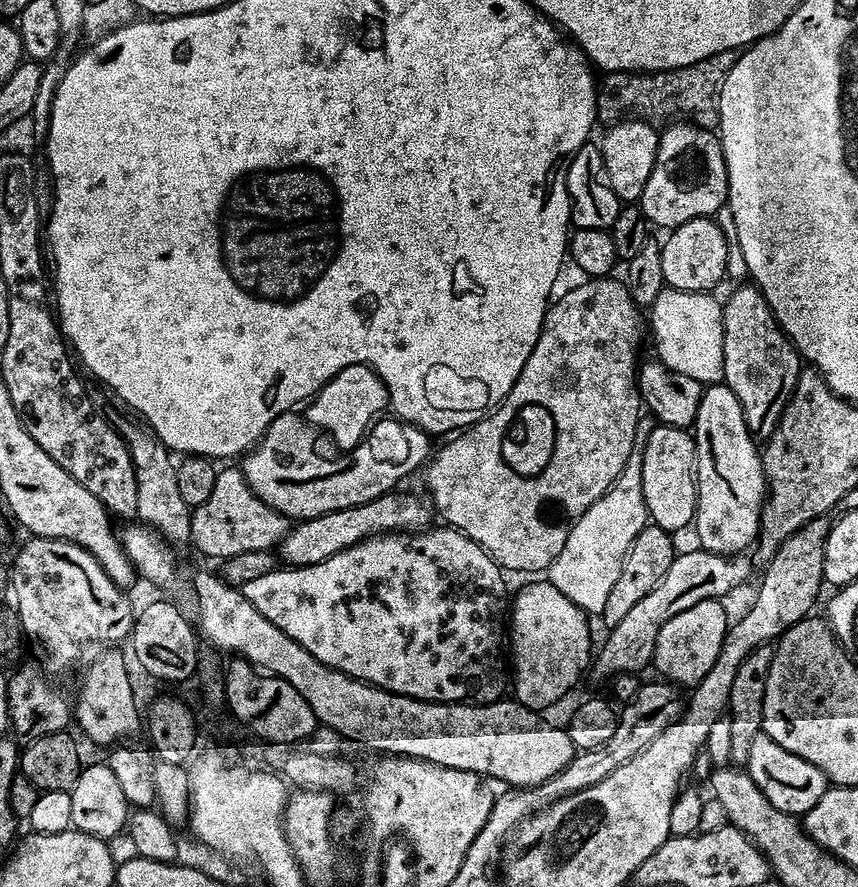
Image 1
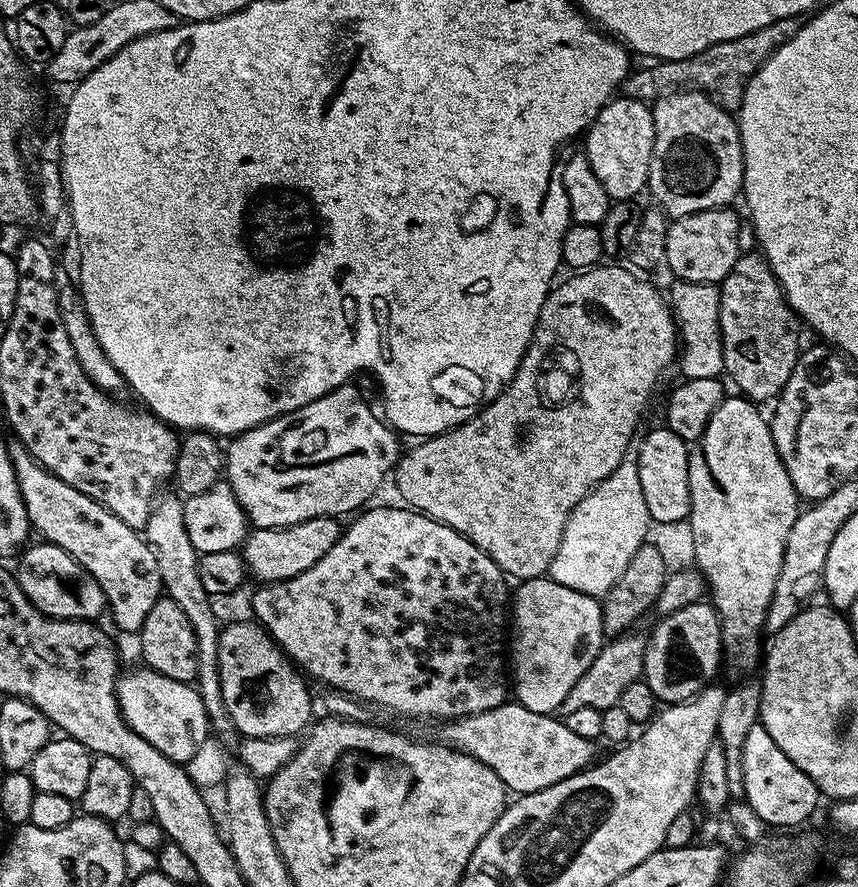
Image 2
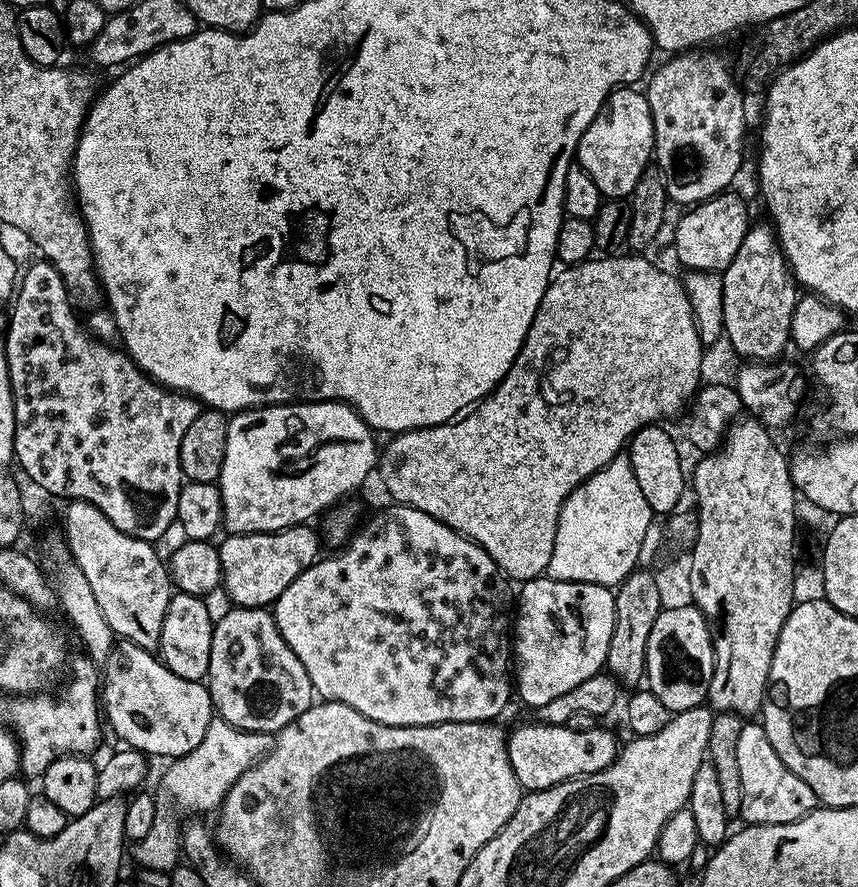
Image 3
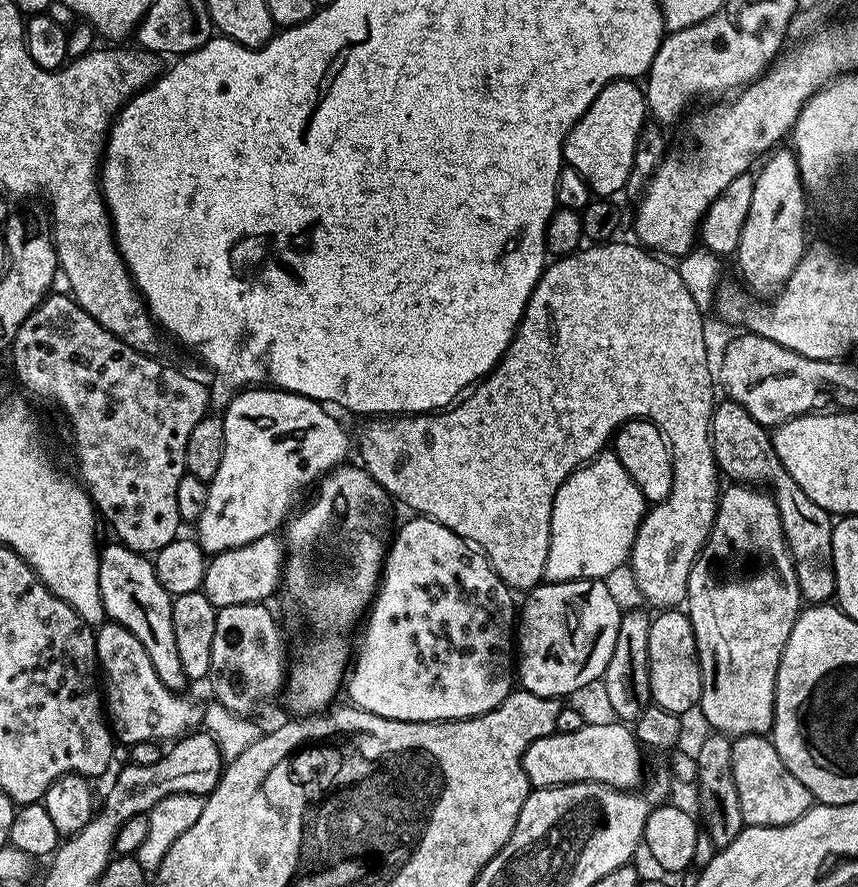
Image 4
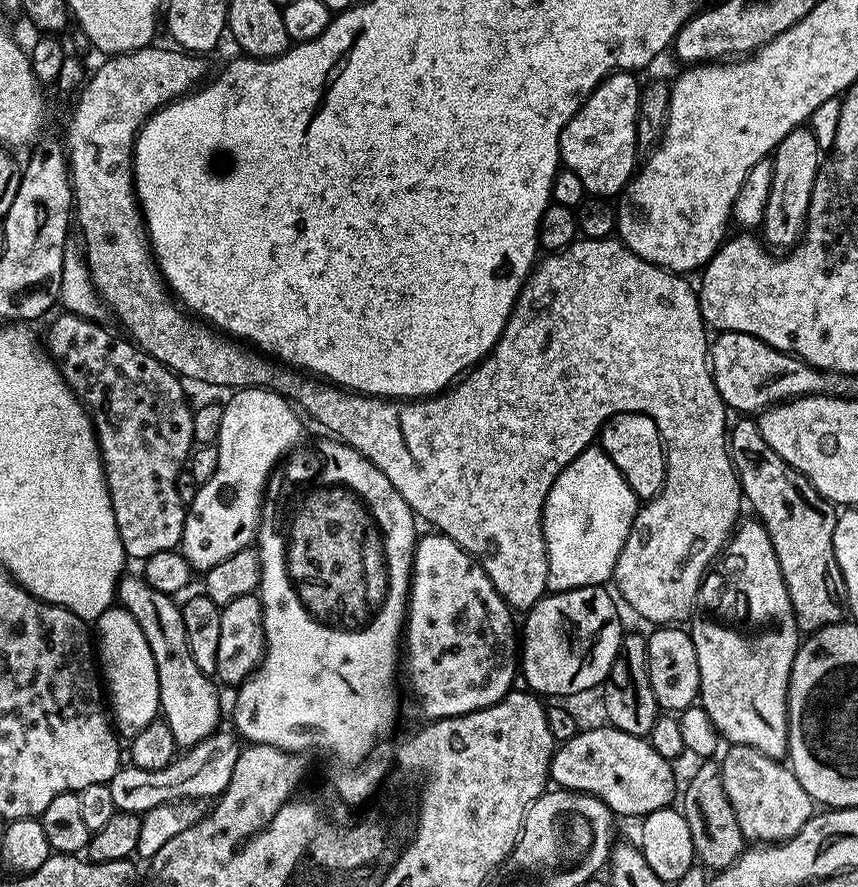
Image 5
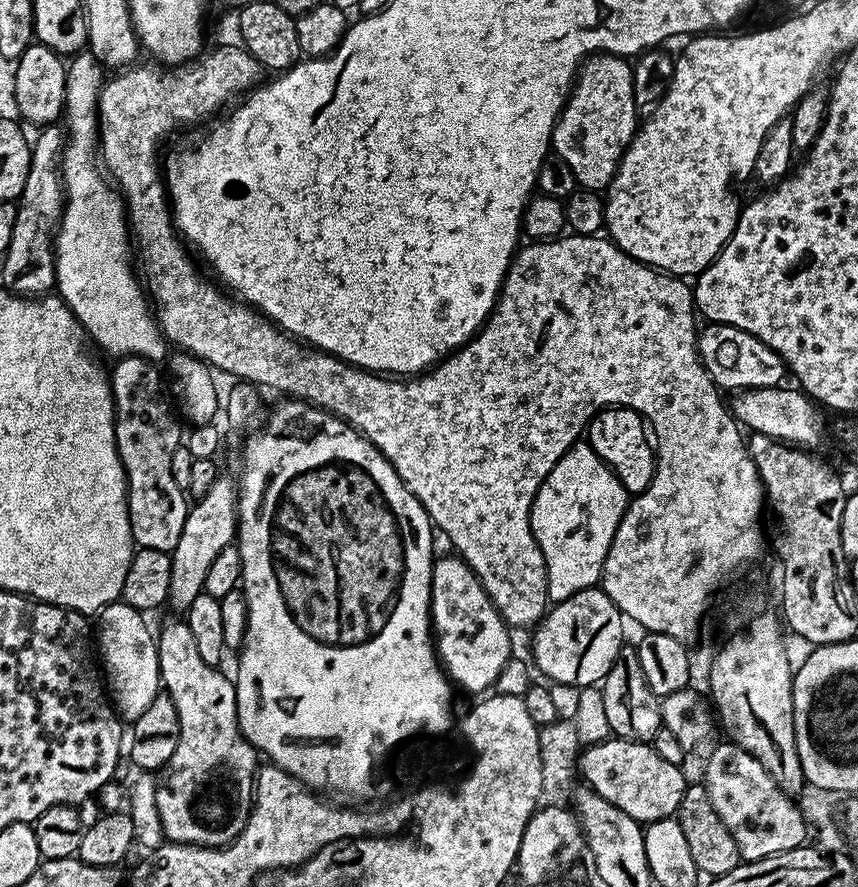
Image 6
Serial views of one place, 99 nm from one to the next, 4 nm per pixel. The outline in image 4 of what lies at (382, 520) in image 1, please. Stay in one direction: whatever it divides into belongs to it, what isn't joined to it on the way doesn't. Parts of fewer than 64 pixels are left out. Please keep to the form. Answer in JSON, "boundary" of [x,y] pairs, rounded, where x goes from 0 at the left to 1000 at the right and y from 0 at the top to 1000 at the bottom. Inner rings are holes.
{"boundary":[[[325,603],[307,604],[287,616],[266,618],[262,622],[251,623],[244,630],[238,648],[235,666],[252,687],[277,681],[301,681],[316,678],[322,663],[328,662],[331,647],[333,618]]]}

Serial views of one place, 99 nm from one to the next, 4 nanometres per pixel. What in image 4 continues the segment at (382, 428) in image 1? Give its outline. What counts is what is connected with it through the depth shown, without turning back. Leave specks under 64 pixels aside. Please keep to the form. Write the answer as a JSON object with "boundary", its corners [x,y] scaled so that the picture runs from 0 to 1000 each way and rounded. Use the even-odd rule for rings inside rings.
{"boundary":[[[289,435],[276,441],[280,443],[267,453],[266,461],[259,464],[259,521],[254,521],[249,539],[241,542],[240,570],[235,570],[235,579],[226,587],[227,608],[242,625],[287,616],[287,611],[318,603],[337,585],[345,555],[352,554],[358,546],[367,547],[374,538],[397,526],[403,519],[401,513],[406,510],[406,492],[374,452],[341,442],[328,442],[321,435],[303,436]]]}

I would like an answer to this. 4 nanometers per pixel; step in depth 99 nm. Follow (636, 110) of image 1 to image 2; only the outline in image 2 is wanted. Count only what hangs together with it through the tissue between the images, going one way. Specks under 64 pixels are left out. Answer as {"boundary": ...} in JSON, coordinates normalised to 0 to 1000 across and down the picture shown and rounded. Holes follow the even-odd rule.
{"boundary":[[[928,20],[908,23],[897,29],[888,29],[888,34],[879,34],[865,43],[837,47],[818,56],[818,61],[809,61],[798,68],[772,68],[761,71],[761,77],[746,77],[742,81],[740,78],[726,92],[726,107],[740,113],[763,115],[781,104],[810,101],[824,104],[843,122],[861,123],[872,89],[894,70],[897,61],[902,61],[902,56],[907,56],[907,52],[915,50],[932,33],[932,28],[934,24]]]}

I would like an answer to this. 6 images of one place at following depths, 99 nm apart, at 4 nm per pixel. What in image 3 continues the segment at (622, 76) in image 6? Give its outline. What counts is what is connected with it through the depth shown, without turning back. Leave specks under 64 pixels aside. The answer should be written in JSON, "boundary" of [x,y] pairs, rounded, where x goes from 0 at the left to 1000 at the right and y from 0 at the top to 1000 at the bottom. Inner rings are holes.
{"boundary":[[[737,97],[717,99],[706,115],[702,115],[697,129],[692,129],[692,138],[683,142],[669,168],[670,184],[692,201],[692,210],[697,210],[704,223],[735,222],[739,210],[744,210],[744,201],[762,180],[765,152],[755,109],[749,103],[741,101]]]}

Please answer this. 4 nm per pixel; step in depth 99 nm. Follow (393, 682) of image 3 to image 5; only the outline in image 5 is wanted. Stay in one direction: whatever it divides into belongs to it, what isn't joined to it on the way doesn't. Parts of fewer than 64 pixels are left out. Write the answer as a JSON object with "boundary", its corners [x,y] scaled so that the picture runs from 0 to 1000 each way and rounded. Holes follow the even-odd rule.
{"boundary":[[[512,598],[500,599],[500,604],[491,603],[485,611],[485,623],[480,630],[480,658],[476,663],[476,693],[471,700],[469,714],[469,758],[476,761],[476,776],[480,779],[480,785],[485,788],[485,794],[490,797],[490,803],[500,813],[519,812],[526,807],[537,807],[548,805],[552,800],[562,800],[566,796],[576,796],[589,782],[598,779],[597,766],[604,762],[604,708],[597,705],[598,687],[576,665],[576,656],[566,647],[566,643],[552,630],[547,622],[534,611],[529,611],[524,605],[517,603]]]}

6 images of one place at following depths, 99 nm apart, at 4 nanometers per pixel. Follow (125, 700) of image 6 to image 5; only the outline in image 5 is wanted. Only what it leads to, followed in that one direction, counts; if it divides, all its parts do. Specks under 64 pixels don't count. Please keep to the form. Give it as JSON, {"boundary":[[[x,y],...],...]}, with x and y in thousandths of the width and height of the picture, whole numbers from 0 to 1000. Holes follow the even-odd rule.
{"boundary":[[[132,683],[110,700],[110,726],[114,732],[114,753],[124,772],[124,789],[133,820],[141,831],[159,830],[188,806],[184,755],[179,737],[175,737],[175,728],[170,725],[170,715],[166,715],[166,706],[161,706],[156,692],[142,683]]]}

